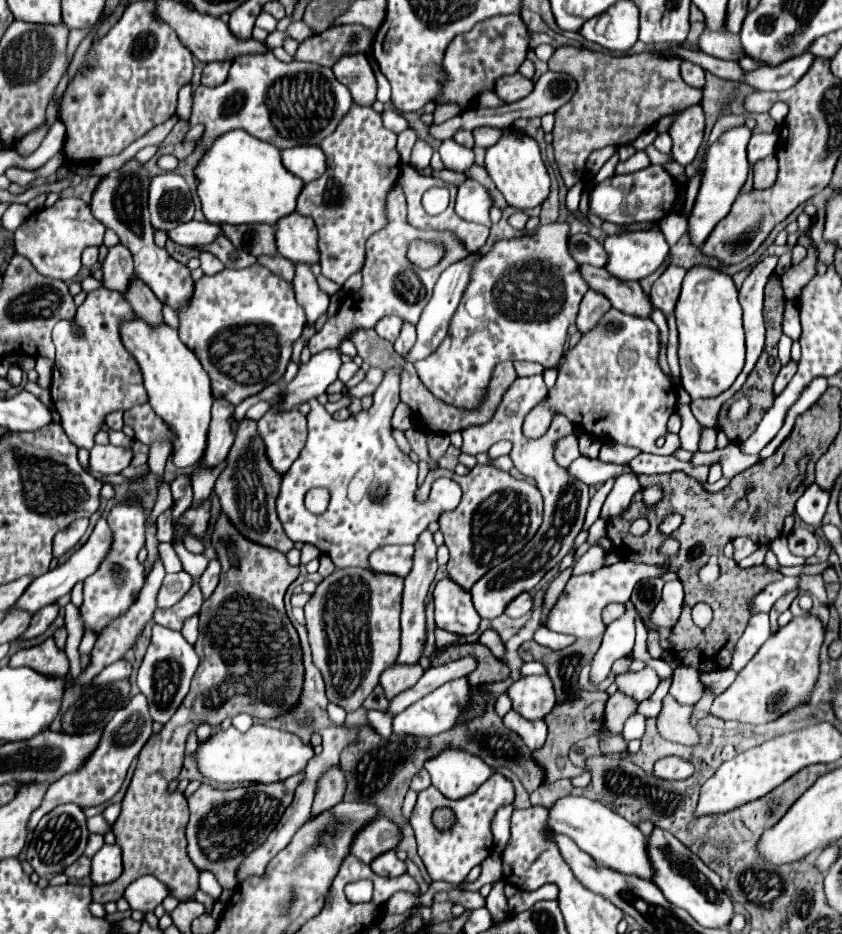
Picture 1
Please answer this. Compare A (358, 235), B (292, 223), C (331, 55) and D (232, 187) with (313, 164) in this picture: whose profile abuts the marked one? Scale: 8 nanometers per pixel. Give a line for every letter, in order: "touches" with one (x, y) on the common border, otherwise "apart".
A: touches (326, 165)
B: apart
C: apart
D: touches (288, 169)

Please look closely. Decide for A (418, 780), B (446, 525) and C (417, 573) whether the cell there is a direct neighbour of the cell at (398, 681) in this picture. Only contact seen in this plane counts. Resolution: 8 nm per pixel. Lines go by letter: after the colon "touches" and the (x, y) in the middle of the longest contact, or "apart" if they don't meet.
A: apart
B: apart
C: touches (406, 663)

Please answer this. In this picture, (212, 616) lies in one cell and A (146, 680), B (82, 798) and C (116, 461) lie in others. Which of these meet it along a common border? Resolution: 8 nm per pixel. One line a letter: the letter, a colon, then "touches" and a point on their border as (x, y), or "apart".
A: touches (190, 682)
B: touches (143, 745)
C: apart

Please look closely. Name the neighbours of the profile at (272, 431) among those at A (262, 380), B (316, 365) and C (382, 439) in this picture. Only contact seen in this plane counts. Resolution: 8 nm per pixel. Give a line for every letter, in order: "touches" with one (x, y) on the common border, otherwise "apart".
A: apart
B: touches (287, 410)
C: touches (302, 448)

